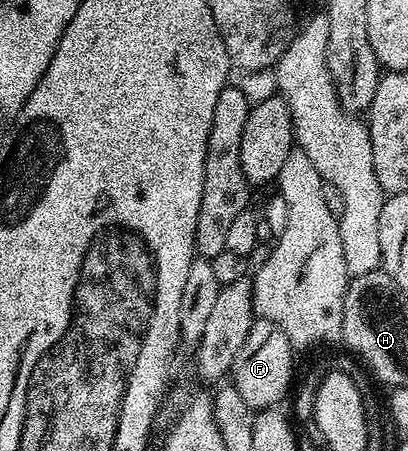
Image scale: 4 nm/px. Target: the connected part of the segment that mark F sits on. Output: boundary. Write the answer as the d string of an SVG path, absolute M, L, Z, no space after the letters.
M255 318L248 337L244 337L244 345L240 345L234 358L232 385L252 408L265 409L281 404L286 390L288 395L295 382L294 358L296 358L294 346L290 344L288 337L284 337L281 329L272 325L272 321Z

